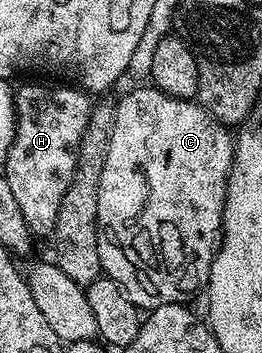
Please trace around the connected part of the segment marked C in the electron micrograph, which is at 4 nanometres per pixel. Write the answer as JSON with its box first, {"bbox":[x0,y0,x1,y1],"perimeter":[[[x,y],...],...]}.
{"bbox":[98,88,235,310],"perimeter":[[[134,88],[127,96],[122,96],[118,104],[113,105],[114,125],[108,146],[108,158],[104,162],[104,174],[100,174],[100,202],[98,203],[98,245],[100,246],[100,262],[102,271],[110,279],[115,280],[128,294],[128,298],[137,304],[139,309],[149,310],[165,304],[181,304],[189,301],[193,292],[201,293],[210,278],[214,256],[222,243],[222,219],[226,202],[226,187],[234,161],[235,137],[231,129],[221,124],[201,104],[194,100],[181,100],[164,94],[159,88]]]}

